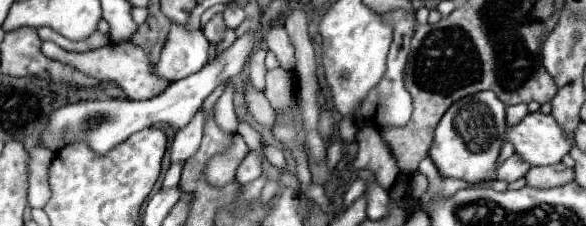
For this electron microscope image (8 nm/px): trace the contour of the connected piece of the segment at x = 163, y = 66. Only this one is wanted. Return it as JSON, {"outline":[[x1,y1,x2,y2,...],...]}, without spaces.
{"outline":[[171,24,167,44,155,70,167,80,181,80,199,72,207,62,207,38,201,30,187,30,181,24]]}

